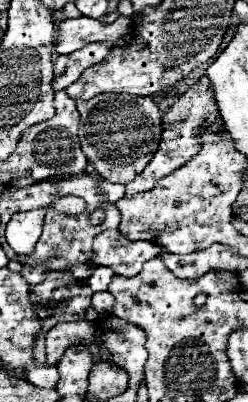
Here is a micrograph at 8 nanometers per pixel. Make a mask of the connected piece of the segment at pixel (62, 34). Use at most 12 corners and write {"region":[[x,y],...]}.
{"region":[[85,16],[63,20],[55,50],[69,54],[89,42],[117,42],[133,20],[111,24]]}

